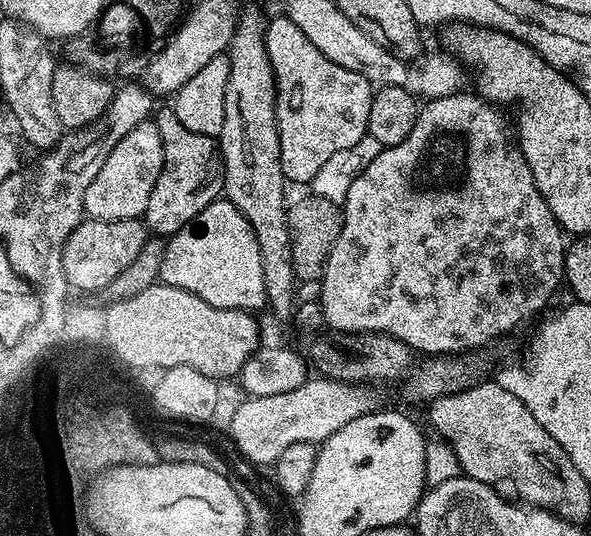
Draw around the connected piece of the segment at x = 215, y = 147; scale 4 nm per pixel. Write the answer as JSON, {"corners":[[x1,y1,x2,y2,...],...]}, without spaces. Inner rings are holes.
{"corners":[[173,107,161,108,156,112,156,123,164,150,164,162,160,178,156,178,156,186,152,186,152,194,148,197,144,223,155,237,169,238,192,222,200,210,223,195,224,173,219,141,213,136,192,134,190,130,184,130]]}

